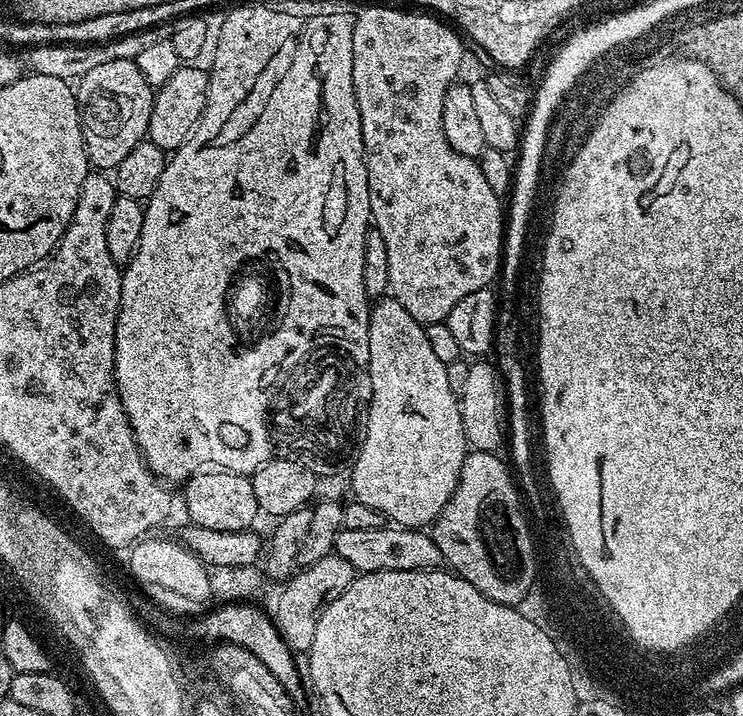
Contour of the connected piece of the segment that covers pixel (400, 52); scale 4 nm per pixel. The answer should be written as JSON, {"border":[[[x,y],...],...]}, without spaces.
{"border":[[[364,8],[356,12],[354,94],[362,122],[372,224],[386,242],[390,296],[406,306],[410,318],[427,326],[447,321],[450,310],[466,294],[489,287],[491,280],[501,275],[506,212],[500,209],[502,198],[490,190],[479,163],[471,156],[458,154],[446,142],[442,130],[442,102],[446,102],[450,86],[457,83],[456,75],[464,64],[465,41],[443,19],[424,10],[405,8]]]}

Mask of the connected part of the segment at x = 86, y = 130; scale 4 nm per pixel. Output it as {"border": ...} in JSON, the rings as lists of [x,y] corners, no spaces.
{"border":[[[119,60],[87,72],[75,93],[89,165],[96,170],[115,170],[122,158],[147,137],[154,89],[142,78],[135,60]]]}

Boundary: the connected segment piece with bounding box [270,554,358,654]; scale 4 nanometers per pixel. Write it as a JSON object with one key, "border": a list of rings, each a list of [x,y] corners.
{"border":[[[331,554],[314,562],[313,565],[299,569],[283,585],[280,597],[276,600],[276,609],[271,609],[270,615],[278,634],[282,634],[282,642],[290,646],[297,654],[307,654],[314,646],[314,630],[318,630],[318,618],[324,609],[344,593],[357,577],[356,571],[346,562],[346,558]]]}

